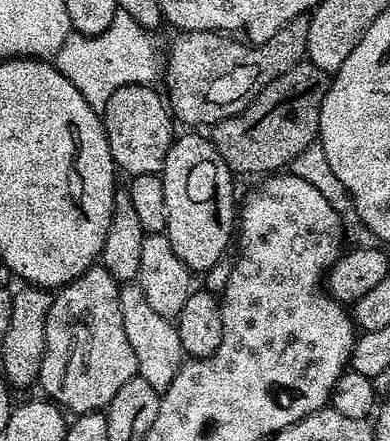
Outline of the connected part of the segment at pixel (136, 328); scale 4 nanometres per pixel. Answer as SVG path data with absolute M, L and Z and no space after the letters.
M126 283L119 288L120 295L120 316L124 318L124 332L128 335L128 343L132 343L132 352L136 354L136 363L138 364L138 376L143 377L150 386L156 387L159 395L165 393L167 387L176 379L178 369L184 364L184 354L178 326L171 318L159 315L150 304L148 299L144 299L144 291L141 285L137 283Z

